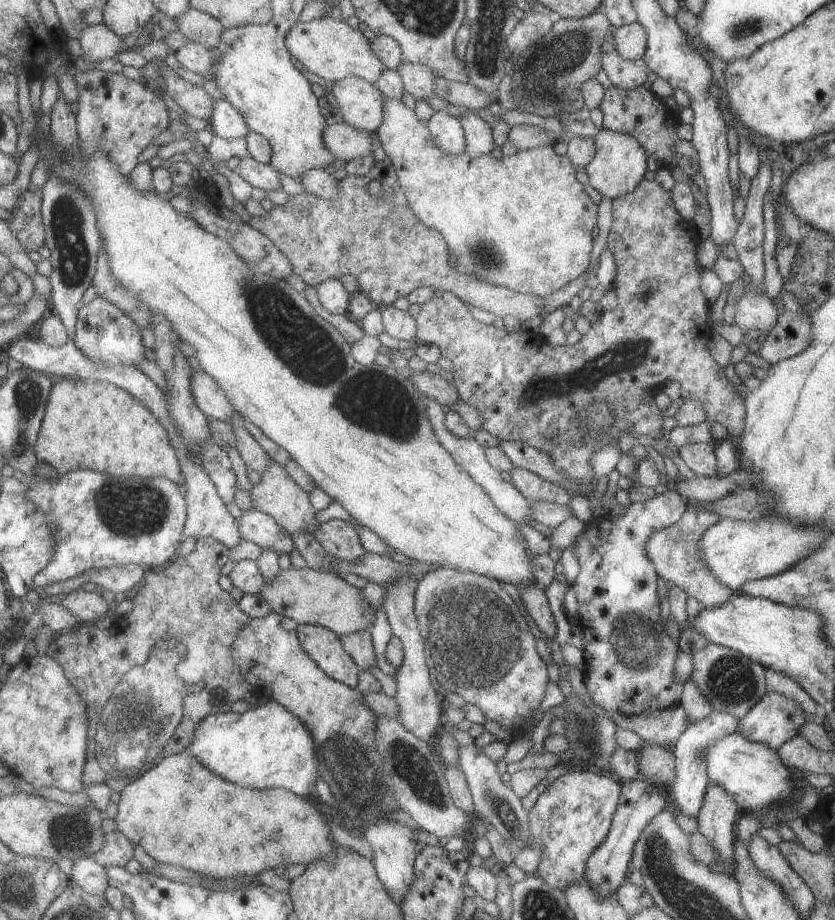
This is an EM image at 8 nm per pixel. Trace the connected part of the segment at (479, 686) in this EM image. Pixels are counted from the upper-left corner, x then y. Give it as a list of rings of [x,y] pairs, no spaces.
[[[436,567],[417,581],[415,613],[425,642],[427,665],[434,681],[446,686],[450,692],[463,696],[468,703],[480,707],[488,720],[495,720],[510,732],[516,729],[525,738],[530,738],[532,730],[527,732],[518,723],[523,718],[529,719],[544,698],[549,681],[547,662],[538,654],[534,631],[527,625],[525,616],[503,584],[476,573]]]

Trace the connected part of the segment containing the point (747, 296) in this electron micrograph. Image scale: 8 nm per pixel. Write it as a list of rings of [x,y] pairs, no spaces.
[[[748,288],[737,300],[735,322],[744,332],[754,329],[768,333],[778,317],[778,310],[767,295],[759,295]]]

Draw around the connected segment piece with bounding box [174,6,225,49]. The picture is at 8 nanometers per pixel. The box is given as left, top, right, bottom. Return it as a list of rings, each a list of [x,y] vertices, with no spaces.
[[[191,6],[180,18],[174,20],[178,23],[180,32],[194,43],[203,44],[209,49],[221,43],[224,25],[208,13]]]

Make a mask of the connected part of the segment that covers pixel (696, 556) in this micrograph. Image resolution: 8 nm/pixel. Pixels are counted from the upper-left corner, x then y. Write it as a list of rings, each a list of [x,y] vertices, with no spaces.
[[[690,501],[682,518],[676,524],[652,533],[646,545],[647,555],[654,563],[658,576],[674,582],[674,585],[682,588],[688,597],[696,598],[706,609],[722,606],[738,593],[716,578],[701,551],[701,540],[705,530],[720,520],[722,518],[718,513],[707,509],[700,501]]]

